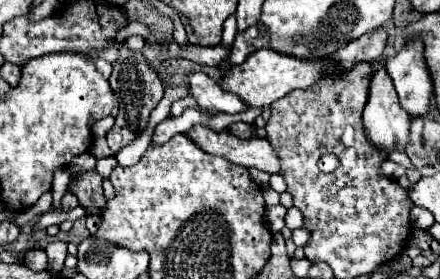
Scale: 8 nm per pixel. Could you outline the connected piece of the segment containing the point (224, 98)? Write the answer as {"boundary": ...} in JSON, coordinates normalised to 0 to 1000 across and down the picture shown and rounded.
{"boundary":[[[461,254],[430,262],[425,276],[430,333],[448,355],[448,369],[475,398],[498,398],[498,405],[548,405],[561,391],[561,376],[534,348],[530,333],[507,333],[493,290],[484,290],[475,269]]]}

